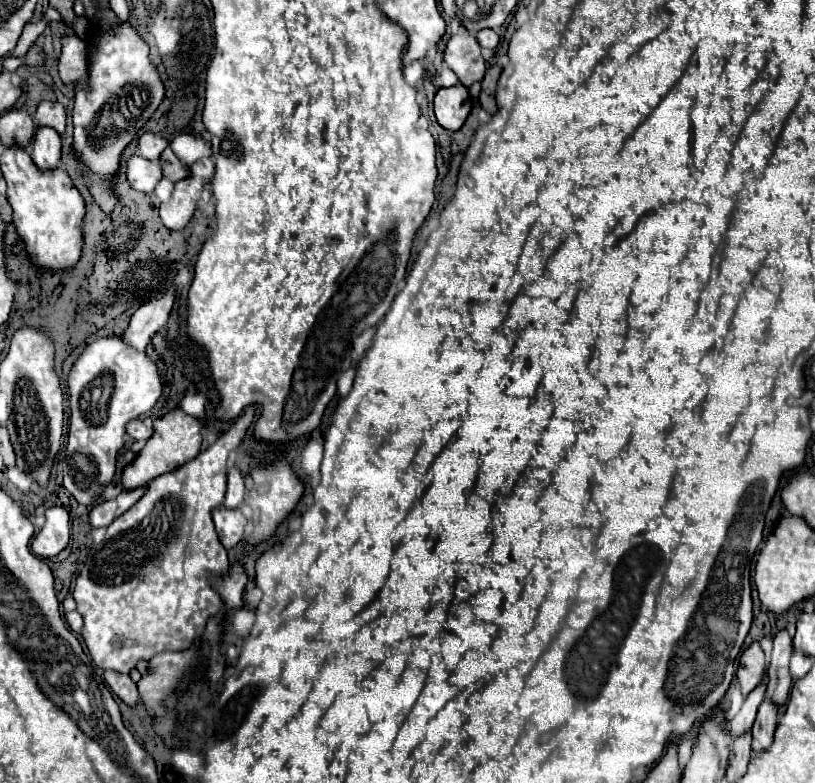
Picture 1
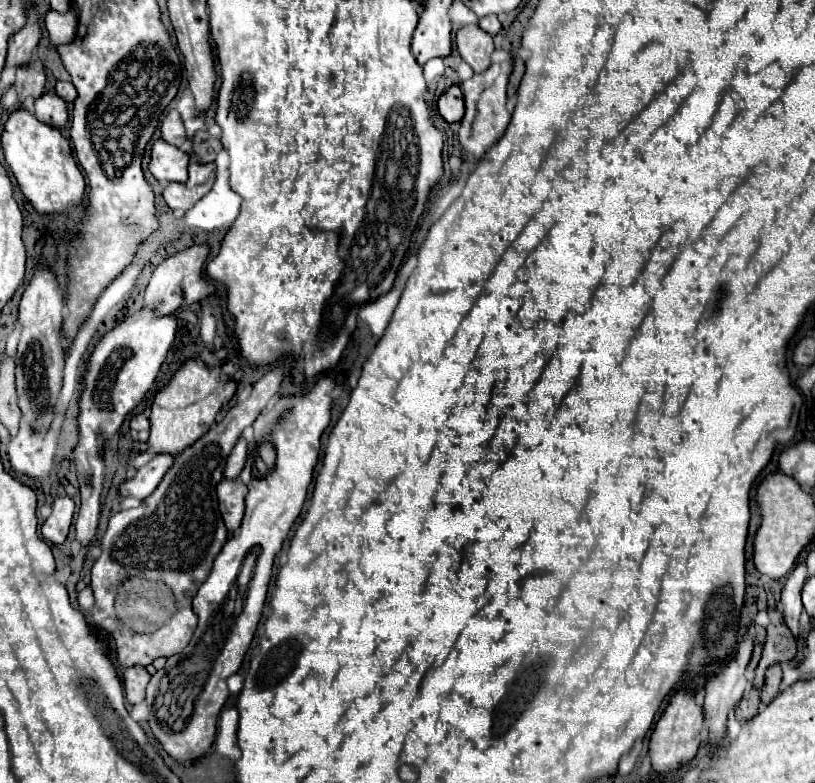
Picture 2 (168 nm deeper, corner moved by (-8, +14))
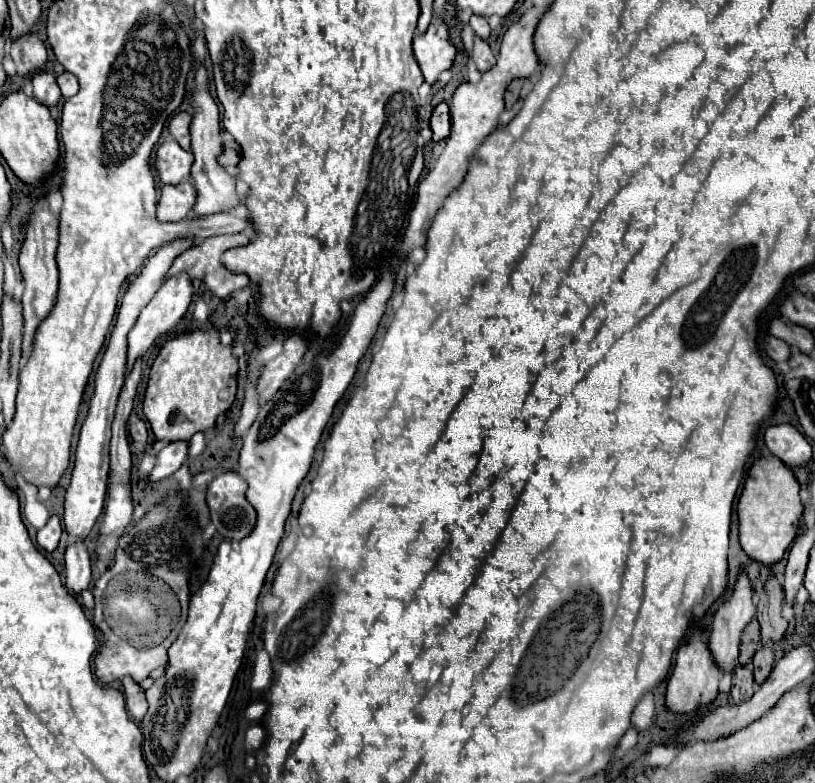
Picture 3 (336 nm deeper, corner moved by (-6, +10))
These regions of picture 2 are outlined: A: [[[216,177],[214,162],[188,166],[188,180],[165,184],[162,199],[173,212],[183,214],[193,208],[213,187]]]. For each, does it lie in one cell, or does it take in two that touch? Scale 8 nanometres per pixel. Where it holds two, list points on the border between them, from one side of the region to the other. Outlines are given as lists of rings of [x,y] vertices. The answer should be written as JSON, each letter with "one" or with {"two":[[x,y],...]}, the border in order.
{"A":"one"}

